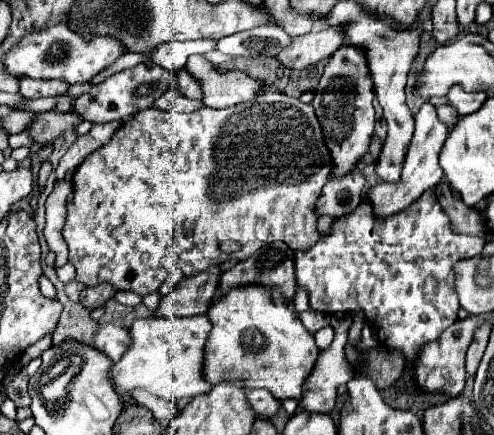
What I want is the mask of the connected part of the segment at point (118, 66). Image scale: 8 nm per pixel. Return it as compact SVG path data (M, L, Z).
M127 53L121 56L110 66L103 68L103 70L93 78L93 82L91 82L91 84L99 84L101 80L107 80L111 74L115 74L127 68L132 68L137 64L147 62L148 60L149 56L146 54Z

